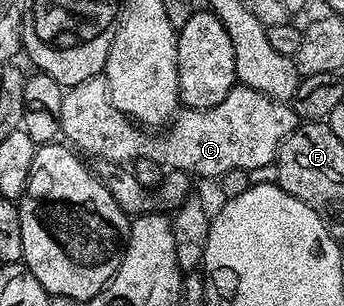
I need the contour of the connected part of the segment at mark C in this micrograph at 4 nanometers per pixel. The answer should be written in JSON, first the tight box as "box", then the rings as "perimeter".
{"box":[60,74,298,178],"perimeter":[[[103,74],[94,78],[86,78],[86,82],[78,82],[72,88],[67,89],[61,98],[60,131],[63,139],[73,149],[83,153],[85,157],[96,156],[97,161],[108,160],[112,164],[127,165],[129,162],[135,161],[143,153],[140,151],[145,148],[148,151],[145,152],[147,159],[153,160],[154,163],[165,169],[174,172],[187,172],[196,178],[199,176],[218,178],[222,174],[226,174],[226,170],[238,170],[239,168],[251,170],[273,163],[276,155],[280,153],[282,142],[297,126],[298,117],[292,109],[291,103],[275,100],[258,90],[237,86],[230,90],[230,94],[226,94],[226,98],[222,98],[222,102],[218,102],[218,106],[184,108],[171,121],[170,127],[164,130],[169,130],[169,132],[161,131],[159,134],[149,135],[152,137],[144,144],[143,134],[145,135],[145,133],[138,130],[137,125],[127,116],[122,115],[108,99],[108,80]]]}

